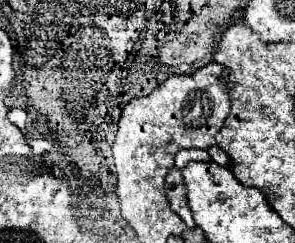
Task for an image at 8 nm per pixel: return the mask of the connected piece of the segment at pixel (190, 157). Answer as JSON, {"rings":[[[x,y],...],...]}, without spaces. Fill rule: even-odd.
{"rings":[[[183,149],[175,155],[175,167],[183,169],[189,161],[209,161],[209,155],[205,149]]]}

